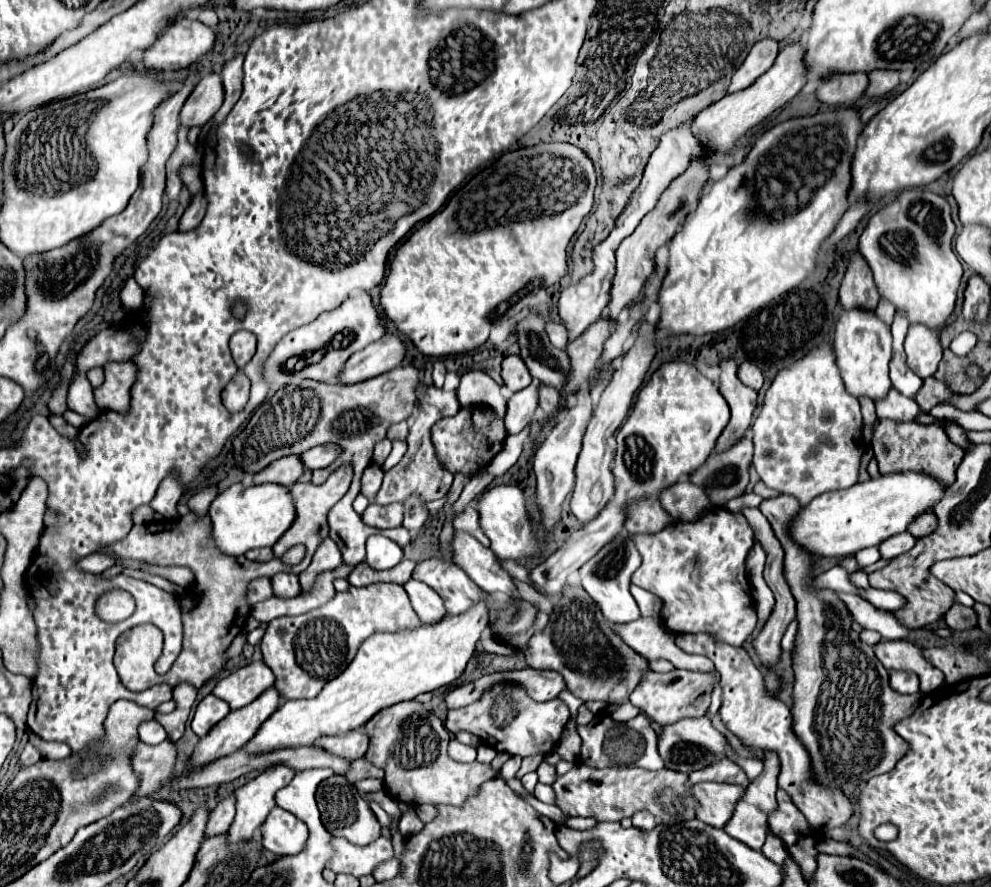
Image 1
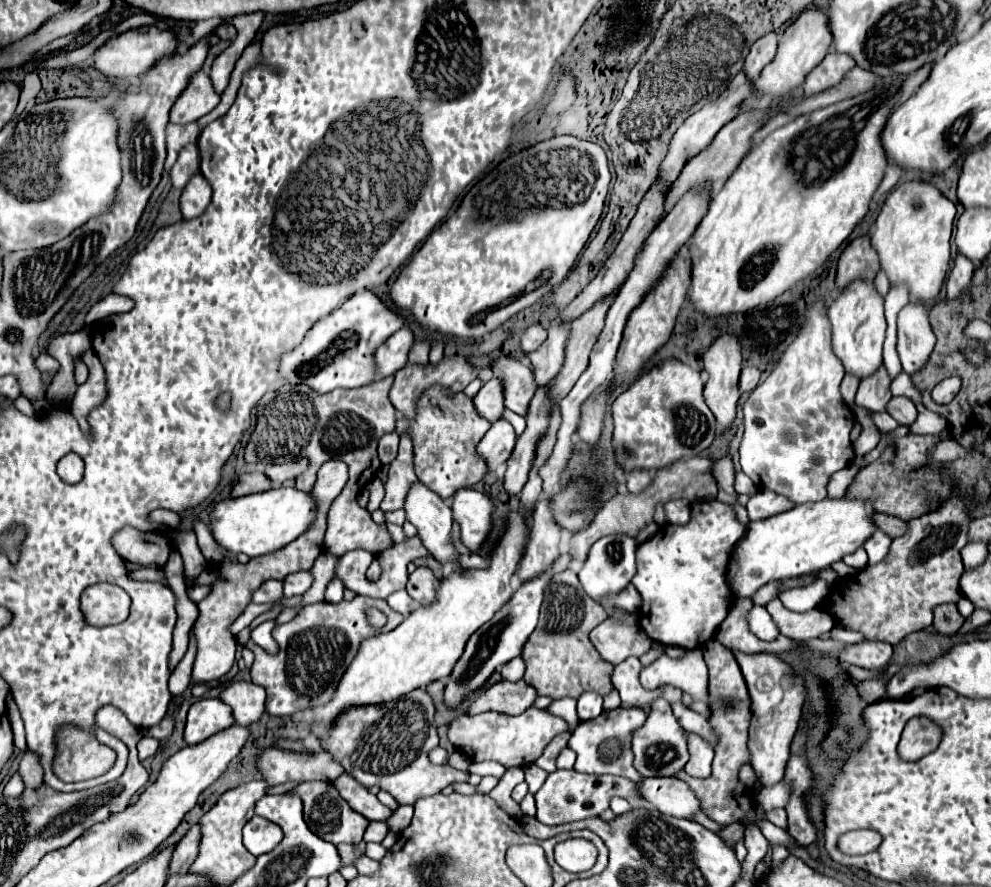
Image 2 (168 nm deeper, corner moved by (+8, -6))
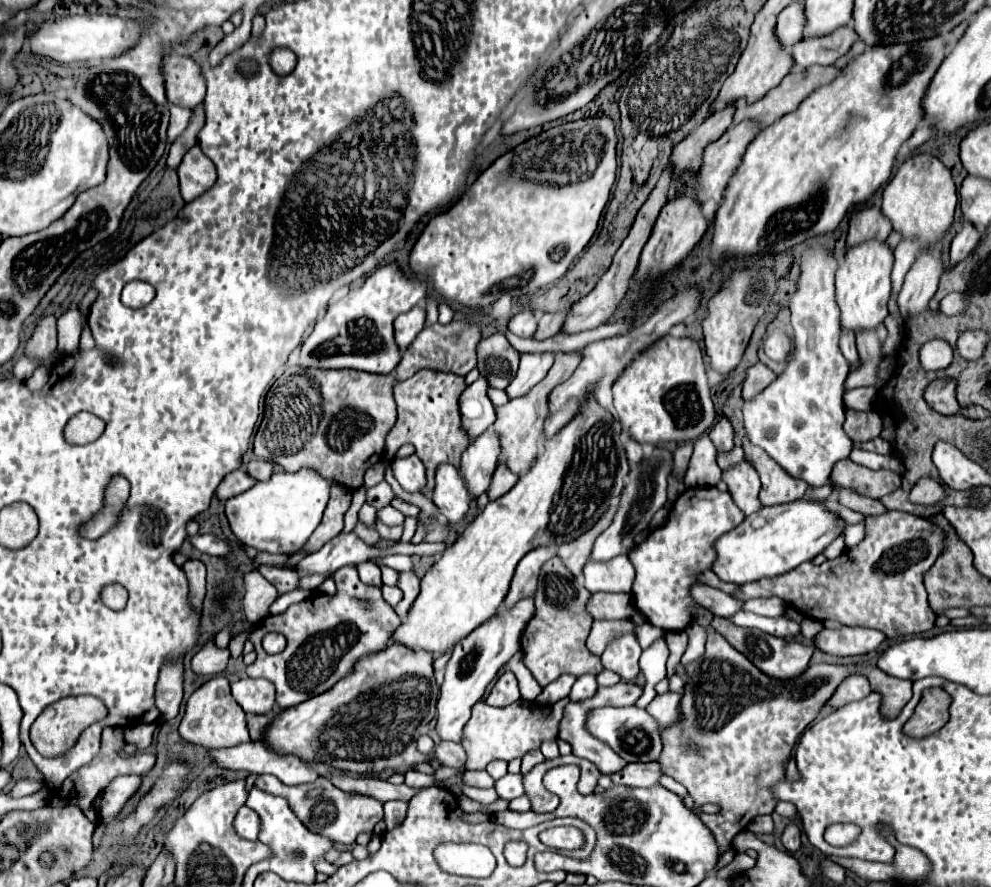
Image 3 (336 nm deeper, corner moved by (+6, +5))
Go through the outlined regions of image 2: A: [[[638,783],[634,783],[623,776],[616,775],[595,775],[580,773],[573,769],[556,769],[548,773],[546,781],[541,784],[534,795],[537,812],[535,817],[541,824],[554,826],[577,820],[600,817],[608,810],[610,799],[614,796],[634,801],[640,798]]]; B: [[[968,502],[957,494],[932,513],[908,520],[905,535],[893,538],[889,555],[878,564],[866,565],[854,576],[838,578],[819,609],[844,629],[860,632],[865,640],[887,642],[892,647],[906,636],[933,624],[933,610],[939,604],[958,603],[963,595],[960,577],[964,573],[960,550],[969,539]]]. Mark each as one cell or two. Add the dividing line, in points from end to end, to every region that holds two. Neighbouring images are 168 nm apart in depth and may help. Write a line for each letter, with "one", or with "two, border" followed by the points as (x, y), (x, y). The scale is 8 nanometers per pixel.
A: one
B: one

